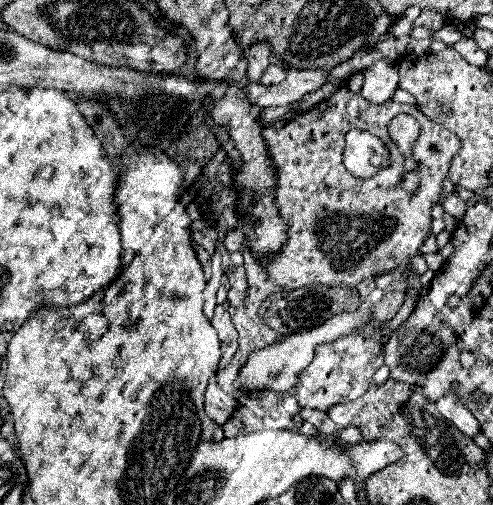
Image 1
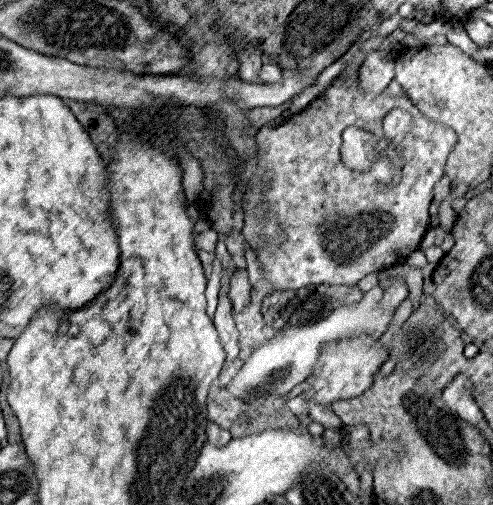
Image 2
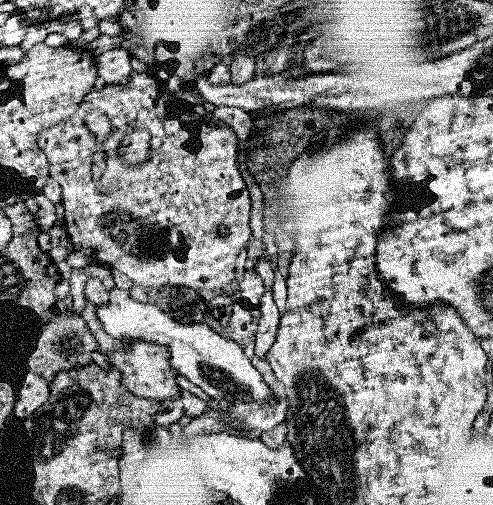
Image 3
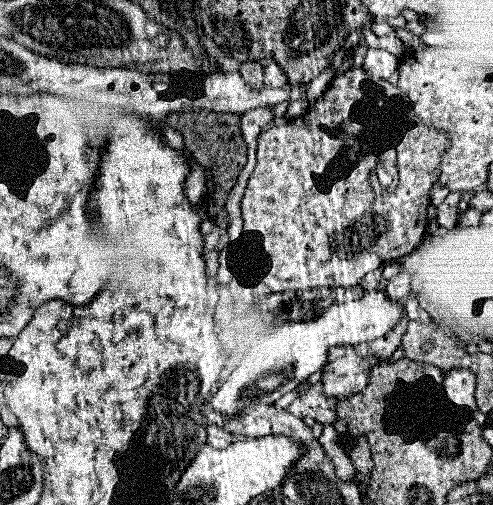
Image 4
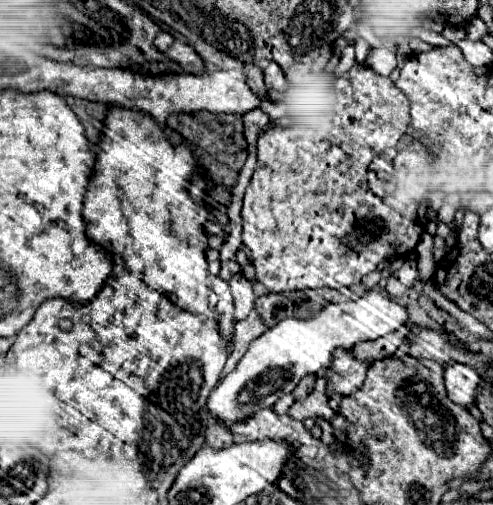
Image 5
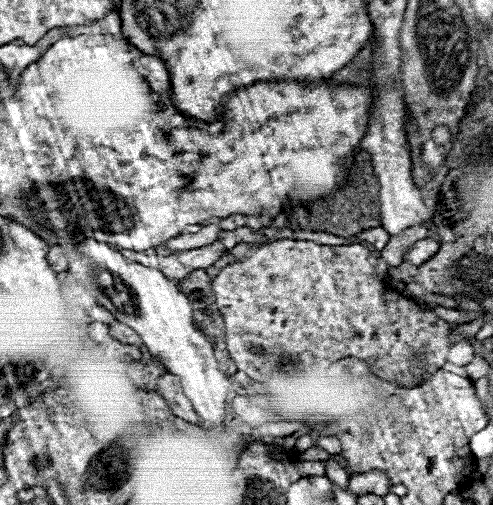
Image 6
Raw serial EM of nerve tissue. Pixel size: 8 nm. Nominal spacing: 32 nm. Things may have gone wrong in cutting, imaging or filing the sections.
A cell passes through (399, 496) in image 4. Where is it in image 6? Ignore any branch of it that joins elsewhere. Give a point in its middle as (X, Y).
(97, 435)

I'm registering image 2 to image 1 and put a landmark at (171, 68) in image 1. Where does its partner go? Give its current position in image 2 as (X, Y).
(165, 71)

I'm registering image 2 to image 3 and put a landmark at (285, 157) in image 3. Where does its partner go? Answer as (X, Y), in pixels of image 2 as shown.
(207, 157)

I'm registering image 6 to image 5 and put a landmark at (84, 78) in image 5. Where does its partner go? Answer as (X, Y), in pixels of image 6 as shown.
(389, 62)

